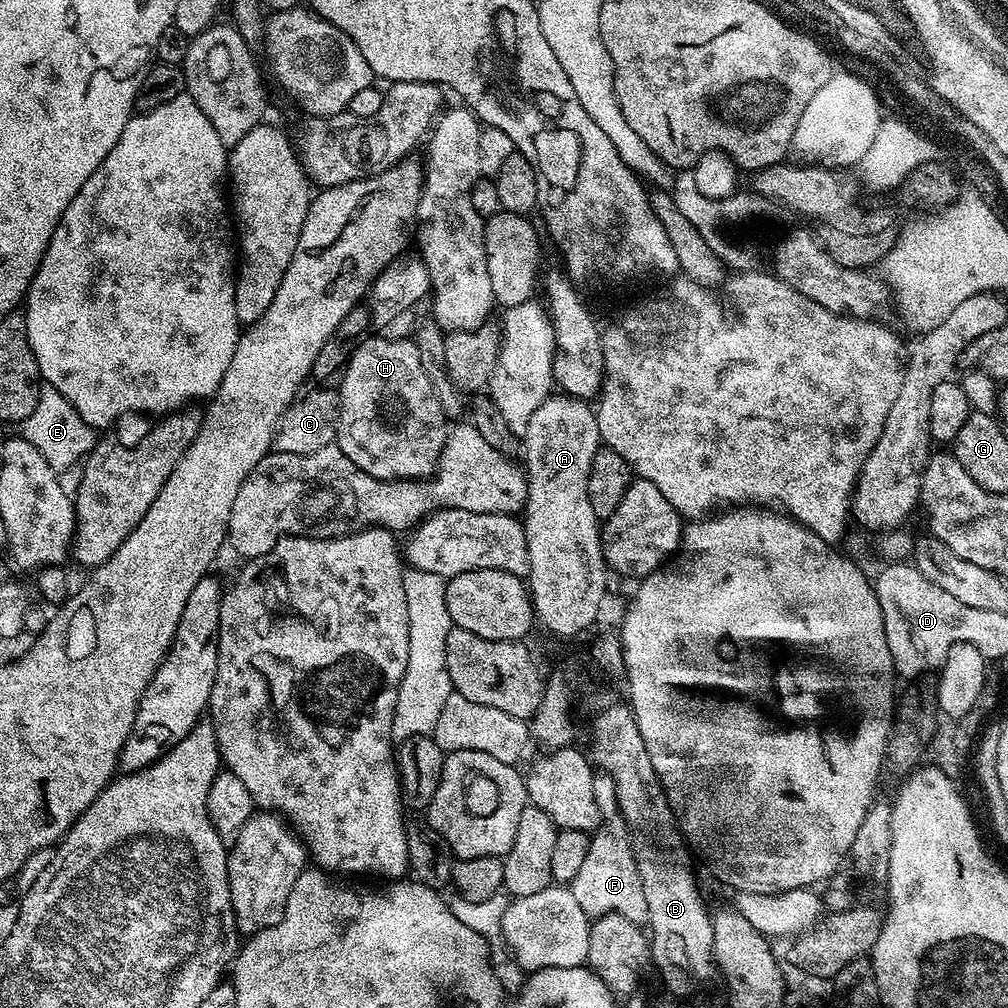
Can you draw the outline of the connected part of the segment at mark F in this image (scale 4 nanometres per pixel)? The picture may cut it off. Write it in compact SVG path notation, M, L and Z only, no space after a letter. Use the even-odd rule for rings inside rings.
M597 774L594 778L594 790L597 793L600 824L591 833L590 850L586 850L586 859L582 861L578 875L571 882L574 899L589 918L617 912L637 922L647 921L646 894L642 890L642 878L638 874L632 838L620 813L612 780L609 776Z

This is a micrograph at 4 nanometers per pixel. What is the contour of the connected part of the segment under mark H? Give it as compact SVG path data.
M375 334L361 339L352 350L338 391L340 424L336 428L334 443L350 462L354 462L354 466L379 480L422 480L435 472L444 448L446 417L442 406L438 406L430 378L426 378L426 370L422 370L422 358L415 339L387 340Z

